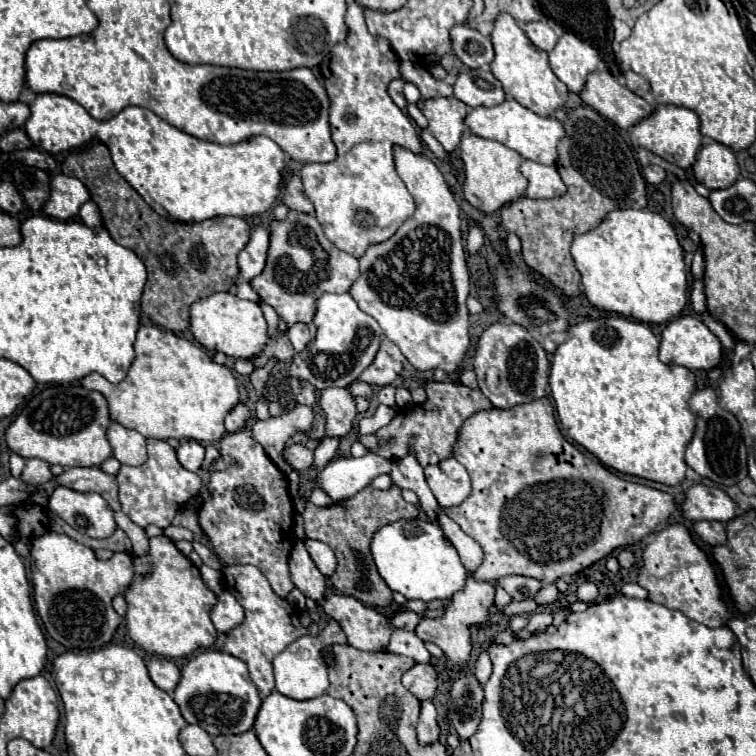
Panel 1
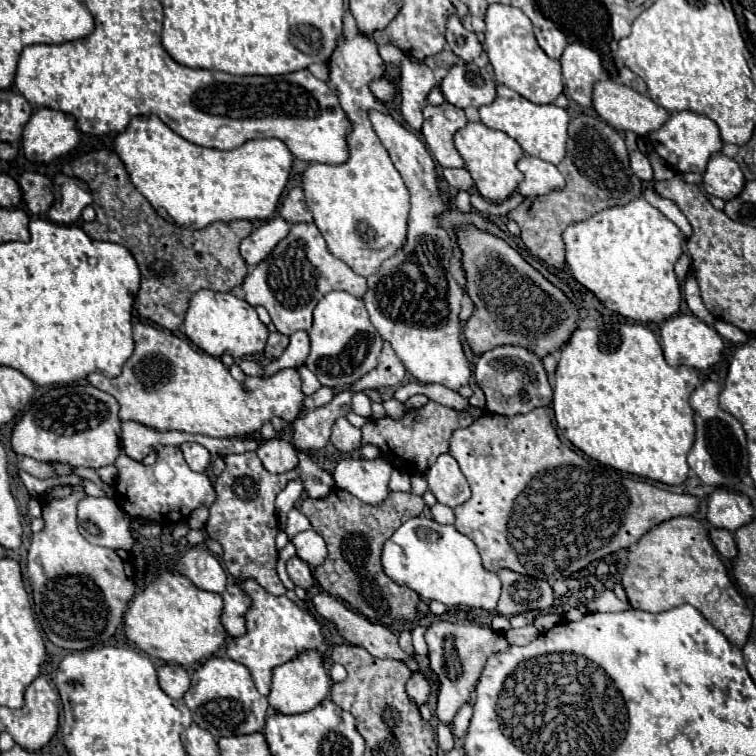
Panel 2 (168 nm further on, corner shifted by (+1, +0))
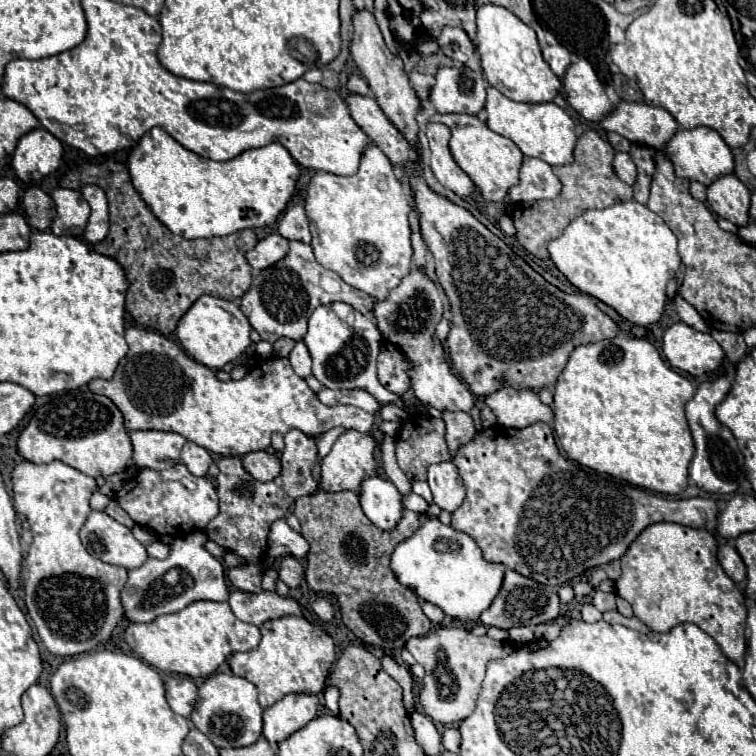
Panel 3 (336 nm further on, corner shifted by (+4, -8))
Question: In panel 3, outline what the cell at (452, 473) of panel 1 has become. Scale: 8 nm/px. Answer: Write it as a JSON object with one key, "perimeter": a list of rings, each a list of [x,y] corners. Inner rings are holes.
{"perimeter":[[[452,460],[432,464],[428,468],[428,484],[430,484],[430,490],[432,490],[434,502],[442,510],[454,512],[464,502],[466,488],[464,488],[464,482],[462,482]]]}

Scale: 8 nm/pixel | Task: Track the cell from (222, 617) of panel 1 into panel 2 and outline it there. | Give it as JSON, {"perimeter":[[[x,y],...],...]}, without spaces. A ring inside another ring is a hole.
{"perimeter":[[[227,584],[223,596],[223,614],[221,624],[229,636],[243,636],[245,634],[245,612],[249,610],[249,598],[235,586]]]}

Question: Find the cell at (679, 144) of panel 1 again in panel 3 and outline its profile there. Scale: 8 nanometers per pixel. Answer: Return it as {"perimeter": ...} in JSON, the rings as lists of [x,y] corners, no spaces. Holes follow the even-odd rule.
{"perimeter":[[[700,126],[700,128],[692,128],[692,130],[684,130],[680,128],[674,138],[668,142],[666,150],[664,150],[674,168],[676,168],[676,176],[680,178],[688,178],[688,180],[696,180],[704,186],[710,186],[714,180],[718,180],[720,176],[732,174],[734,172],[734,156],[728,148],[728,144],[720,138],[720,134],[712,128]]]}

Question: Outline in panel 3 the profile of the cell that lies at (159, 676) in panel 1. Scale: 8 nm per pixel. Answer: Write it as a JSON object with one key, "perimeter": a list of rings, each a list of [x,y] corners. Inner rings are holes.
{"perimeter":[[[172,676],[166,680],[166,698],[176,714],[188,718],[198,698],[196,684],[188,676]]]}

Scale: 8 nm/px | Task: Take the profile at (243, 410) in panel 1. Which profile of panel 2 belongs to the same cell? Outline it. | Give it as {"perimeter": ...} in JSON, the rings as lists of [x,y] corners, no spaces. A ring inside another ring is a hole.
{"perimeter":[[[295,332],[289,338],[289,346],[283,352],[283,356],[277,360],[277,364],[267,364],[263,378],[271,378],[273,374],[281,372],[283,368],[299,368],[299,366],[303,366],[307,356],[309,356],[309,336],[307,336],[307,332]]]}

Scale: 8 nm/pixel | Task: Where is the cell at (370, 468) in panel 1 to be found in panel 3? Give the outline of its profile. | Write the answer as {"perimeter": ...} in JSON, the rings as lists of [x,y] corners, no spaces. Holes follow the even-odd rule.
{"perimeter":[[[366,478],[362,482],[360,504],[368,520],[380,530],[396,528],[404,512],[402,494],[384,478]]]}

